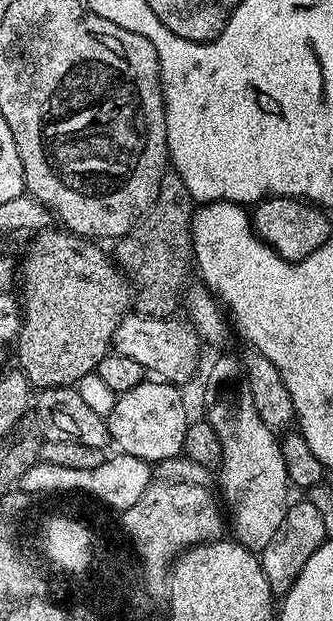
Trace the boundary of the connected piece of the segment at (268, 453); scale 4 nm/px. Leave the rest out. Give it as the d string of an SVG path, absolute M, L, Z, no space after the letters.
M202 413L218 436L220 466L218 487L235 542L253 553L264 551L284 520L290 503L290 484L279 436L254 413Z

